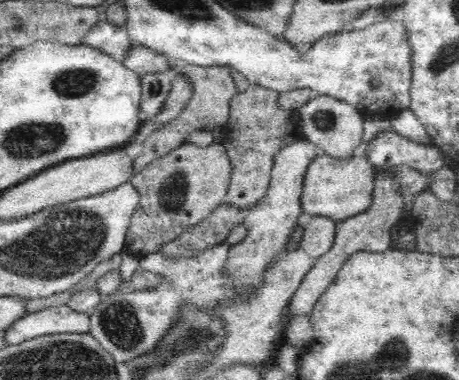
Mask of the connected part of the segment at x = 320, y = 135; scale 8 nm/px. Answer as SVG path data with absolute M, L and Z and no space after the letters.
M319 95L298 109L302 132L305 138L314 143L319 153L334 158L350 158L362 143L364 136L364 117L358 108L331 96Z

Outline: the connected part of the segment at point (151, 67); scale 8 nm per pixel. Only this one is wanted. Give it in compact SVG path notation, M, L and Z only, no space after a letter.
M144 45L130 47L122 63L140 77L150 73L169 72L168 59Z

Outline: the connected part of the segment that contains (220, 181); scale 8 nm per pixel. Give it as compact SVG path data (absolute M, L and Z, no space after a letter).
M221 142L205 147L184 144L149 162L130 180L139 192L140 204L128 227L126 249L141 259L158 252L163 245L211 216L225 202L232 169L227 150Z

